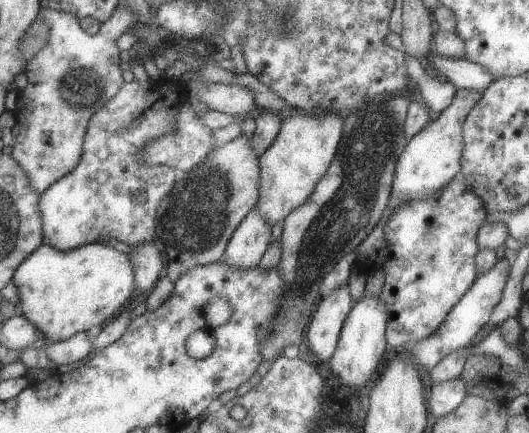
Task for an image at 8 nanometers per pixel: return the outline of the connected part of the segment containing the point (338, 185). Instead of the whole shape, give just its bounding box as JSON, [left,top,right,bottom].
[259,95,410,361]

